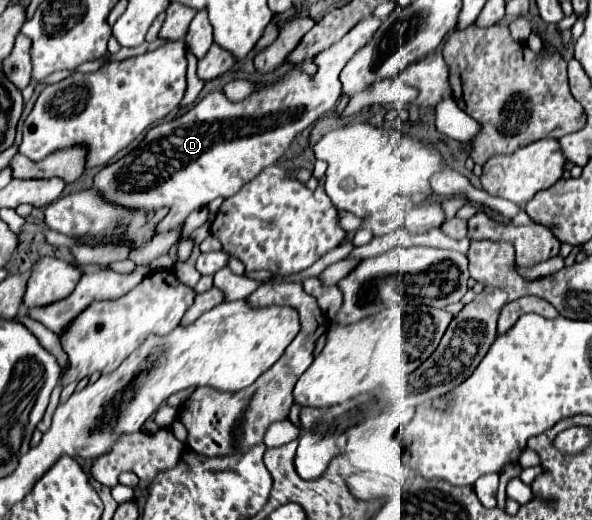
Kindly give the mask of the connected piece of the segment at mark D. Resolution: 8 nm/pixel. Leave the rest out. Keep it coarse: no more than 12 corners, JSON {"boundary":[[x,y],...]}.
{"boundary":[[368,16],[242,102],[208,94],[96,174],[158,232],[234,196],[334,108]]}

